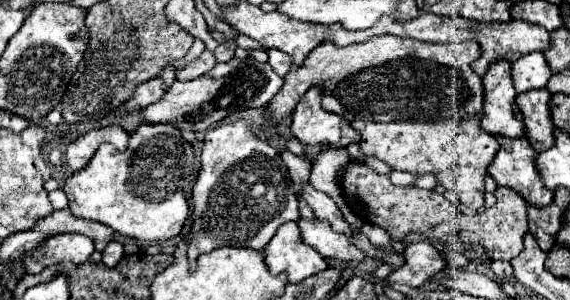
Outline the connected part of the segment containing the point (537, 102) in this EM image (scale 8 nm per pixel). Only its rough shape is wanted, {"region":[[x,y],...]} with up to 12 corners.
{"region":[[550,91],[516,97],[528,141],[542,153],[554,143]]}

